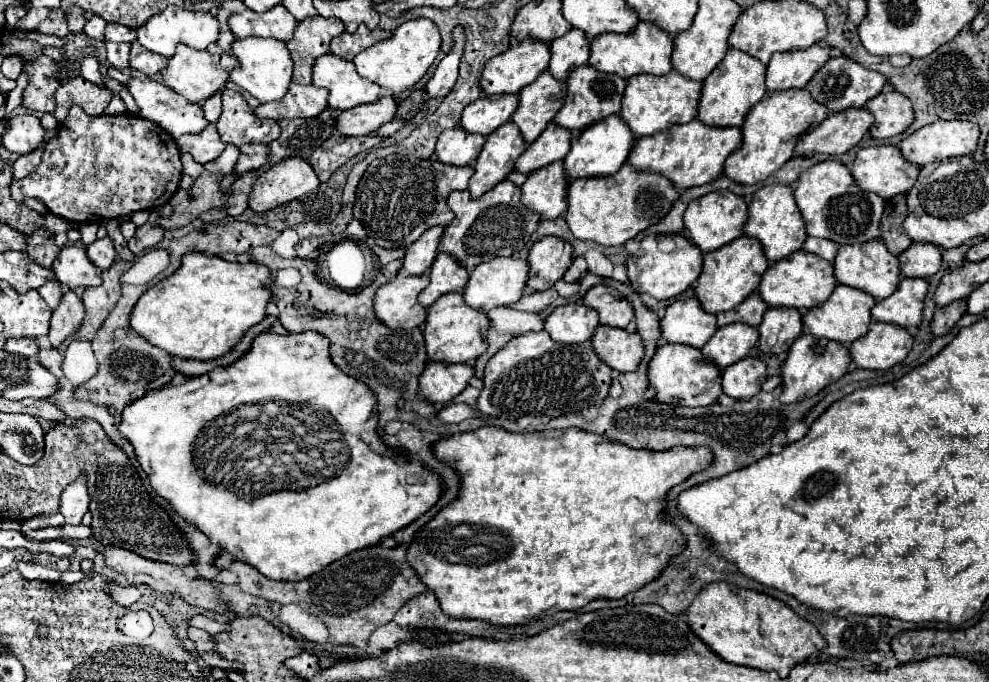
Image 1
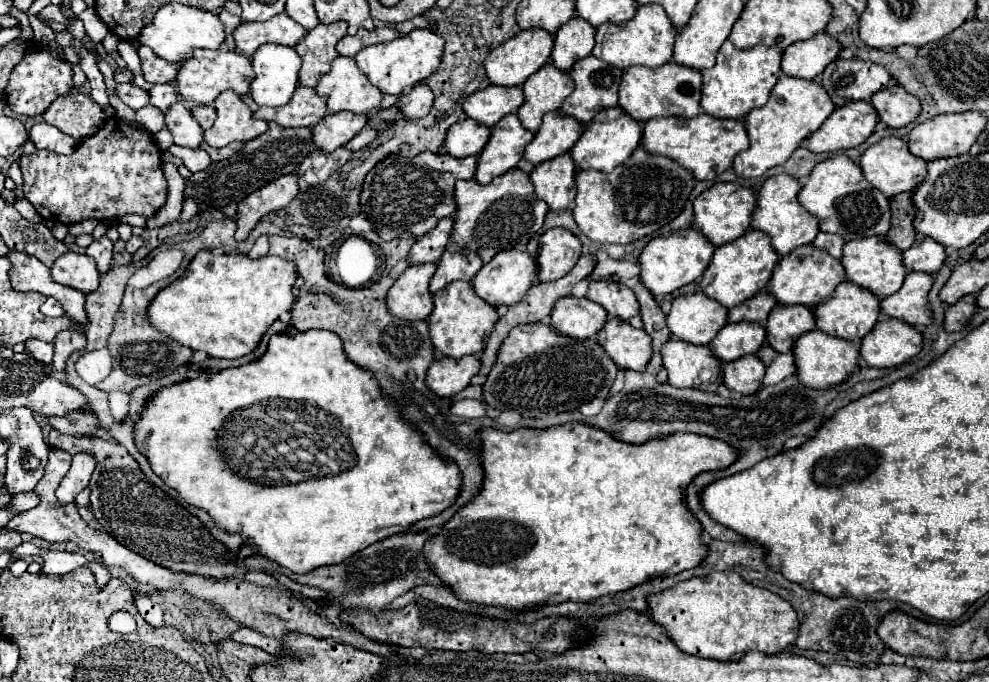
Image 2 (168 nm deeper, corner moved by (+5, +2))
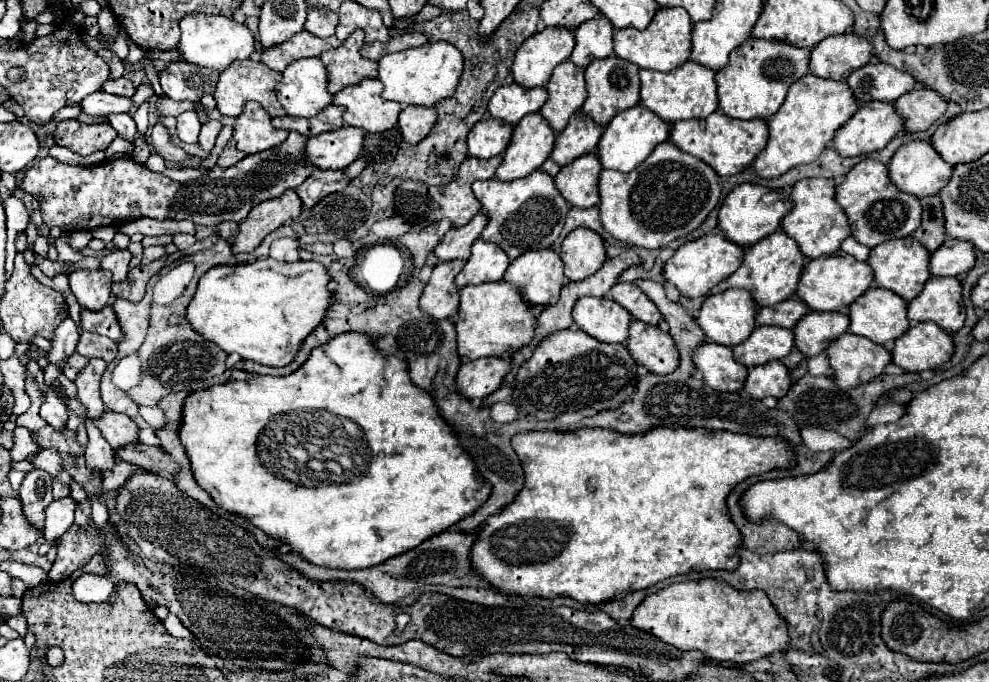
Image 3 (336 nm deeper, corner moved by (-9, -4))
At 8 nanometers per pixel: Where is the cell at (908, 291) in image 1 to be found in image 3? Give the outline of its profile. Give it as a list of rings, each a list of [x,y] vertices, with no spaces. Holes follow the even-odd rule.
[[[930,278],[924,286],[924,290],[920,292],[918,298],[914,298],[908,304],[908,318],[914,322],[926,322],[932,320],[936,322],[942,330],[946,332],[958,332],[964,326],[966,314],[962,308],[962,282],[958,278]]]

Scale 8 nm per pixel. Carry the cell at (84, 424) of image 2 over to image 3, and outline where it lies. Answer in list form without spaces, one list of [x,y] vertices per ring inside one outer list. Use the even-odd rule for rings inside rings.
[[[128,446],[118,450],[118,458],[130,464],[136,464],[142,470],[148,470],[152,474],[162,474],[166,478],[174,478],[178,474],[178,462],[174,462],[168,454],[160,452],[156,446]]]

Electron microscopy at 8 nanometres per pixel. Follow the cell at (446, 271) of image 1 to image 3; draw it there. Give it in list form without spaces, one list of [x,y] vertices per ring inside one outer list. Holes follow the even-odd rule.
[[[478,238],[472,246],[472,256],[468,258],[462,272],[456,276],[458,288],[468,284],[482,284],[482,282],[498,282],[502,280],[510,258],[502,248]]]

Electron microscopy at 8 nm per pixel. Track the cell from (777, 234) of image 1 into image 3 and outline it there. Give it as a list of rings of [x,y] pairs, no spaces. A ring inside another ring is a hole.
[[[804,178],[792,188],[792,210],[782,220],[782,230],[794,238],[808,258],[820,258],[828,254],[836,254],[840,250],[842,240],[850,236],[850,222],[836,202],[836,184],[828,178]]]

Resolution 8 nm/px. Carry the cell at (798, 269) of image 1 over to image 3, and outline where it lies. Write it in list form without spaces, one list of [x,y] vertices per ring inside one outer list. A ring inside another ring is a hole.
[[[838,252],[824,258],[810,260],[804,266],[804,274],[798,284],[798,298],[808,304],[810,310],[846,310],[858,296],[862,296],[874,280],[874,272],[868,262],[858,262],[852,256]]]

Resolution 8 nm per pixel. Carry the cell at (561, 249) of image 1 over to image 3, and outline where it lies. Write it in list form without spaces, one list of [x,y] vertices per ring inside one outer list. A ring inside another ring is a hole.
[[[586,228],[572,230],[564,242],[560,252],[566,268],[568,280],[584,280],[592,276],[606,260],[606,248],[600,234],[590,232]]]

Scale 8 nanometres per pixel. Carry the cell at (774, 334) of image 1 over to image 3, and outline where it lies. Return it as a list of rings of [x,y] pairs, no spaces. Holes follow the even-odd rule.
[[[810,312],[794,326],[796,348],[808,358],[818,356],[848,330],[848,322],[850,316],[844,312]]]

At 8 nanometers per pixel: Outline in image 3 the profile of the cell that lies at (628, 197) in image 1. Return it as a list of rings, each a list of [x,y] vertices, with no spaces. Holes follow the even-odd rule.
[[[672,142],[660,144],[630,174],[614,170],[600,172],[600,220],[604,230],[640,248],[664,248],[672,240],[694,232],[714,210],[718,200],[720,176],[716,170],[704,164],[704,160],[682,152]]]

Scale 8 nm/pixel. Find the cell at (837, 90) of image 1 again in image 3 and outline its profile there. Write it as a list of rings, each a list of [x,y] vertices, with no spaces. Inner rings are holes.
[[[866,64],[846,80],[858,102],[894,102],[916,86],[916,80],[890,64]]]

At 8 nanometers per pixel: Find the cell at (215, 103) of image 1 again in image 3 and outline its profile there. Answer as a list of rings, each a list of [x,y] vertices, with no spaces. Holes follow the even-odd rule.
[[[210,120],[208,124],[202,126],[200,136],[198,136],[198,146],[200,146],[204,152],[210,152],[210,150],[214,148],[214,140],[216,140],[220,128],[222,128],[222,124],[216,122],[216,120]]]

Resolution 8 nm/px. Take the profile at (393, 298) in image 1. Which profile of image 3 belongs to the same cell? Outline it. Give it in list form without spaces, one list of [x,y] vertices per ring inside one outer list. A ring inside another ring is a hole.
[[[452,260],[452,262],[440,262],[434,268],[430,282],[426,284],[420,298],[420,308],[428,312],[432,318],[436,320],[452,318],[458,312],[460,294],[454,278],[464,268],[464,264],[466,264],[464,260]]]

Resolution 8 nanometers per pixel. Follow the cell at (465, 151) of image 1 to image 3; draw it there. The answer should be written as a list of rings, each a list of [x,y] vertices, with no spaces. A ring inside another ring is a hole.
[[[488,118],[480,120],[468,136],[468,154],[474,158],[492,158],[498,156],[506,150],[510,144],[514,126],[498,120],[498,118]]]

